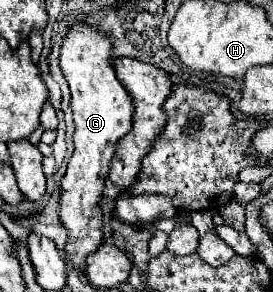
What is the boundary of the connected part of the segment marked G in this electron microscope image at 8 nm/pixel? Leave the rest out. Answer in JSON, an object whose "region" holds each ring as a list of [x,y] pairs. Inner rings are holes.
{"region":[[[77,23],[69,31],[61,47],[59,65],[71,89],[71,111],[75,119],[75,151],[61,179],[63,193],[59,197],[59,221],[69,233],[65,253],[75,269],[85,273],[87,255],[103,245],[103,213],[99,209],[99,201],[105,189],[109,163],[115,155],[115,145],[131,129],[133,101],[115,77],[109,39],[93,27]]]}

